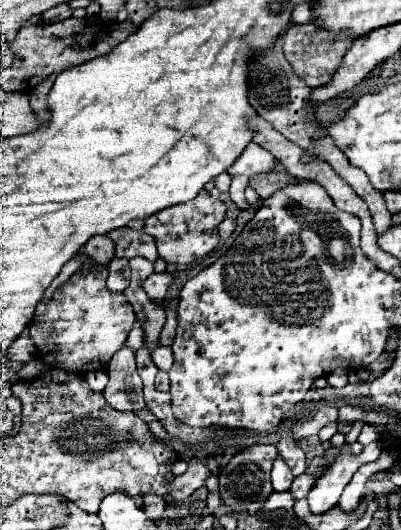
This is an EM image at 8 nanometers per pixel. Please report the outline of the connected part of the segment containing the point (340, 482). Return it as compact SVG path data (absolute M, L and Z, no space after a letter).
M379 441L367 445L363 449L361 455L353 457L351 453L343 453L343 457L339 457L331 469L327 469L327 473L323 473L319 477L319 481L315 483L315 487L309 493L309 509L313 514L323 514L329 509L333 509L345 489L345 485L351 481L353 473L369 461L375 461L381 453L381 445Z

